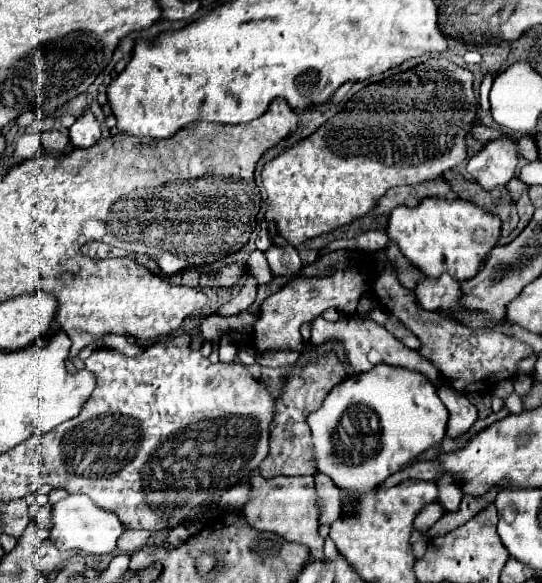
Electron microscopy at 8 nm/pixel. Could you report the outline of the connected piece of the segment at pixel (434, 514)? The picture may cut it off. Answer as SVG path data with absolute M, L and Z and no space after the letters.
M433 502L433 504L425 506L425 508L417 514L417 518L415 518L415 530L427 532L441 516L443 516L443 506L441 506L441 504Z

